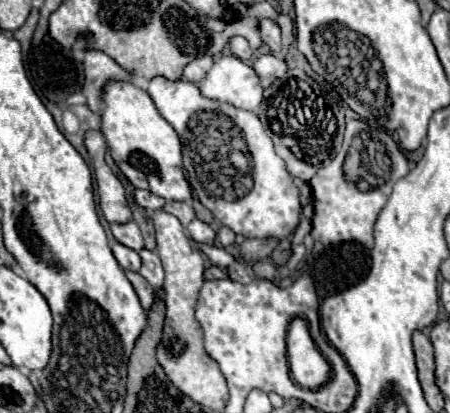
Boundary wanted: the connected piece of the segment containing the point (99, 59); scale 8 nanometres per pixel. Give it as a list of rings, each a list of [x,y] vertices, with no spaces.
[[[87,50],[85,52],[85,84],[81,92],[87,98],[87,106],[91,112],[101,112],[101,90],[105,82],[109,80],[131,80],[131,74],[123,70],[115,60],[111,60],[107,54],[99,50]]]

